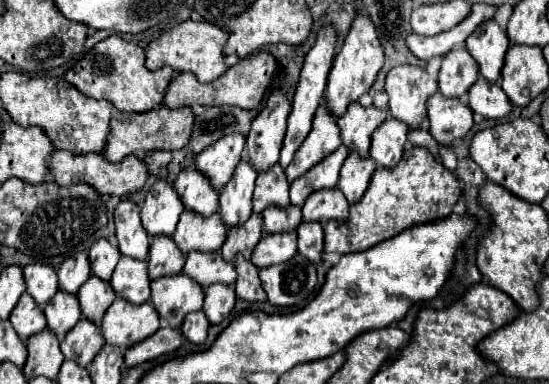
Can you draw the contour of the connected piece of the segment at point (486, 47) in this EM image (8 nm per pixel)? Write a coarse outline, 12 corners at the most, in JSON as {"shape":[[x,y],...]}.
{"shape":[[494,19],[466,39],[480,75],[496,83],[510,47]]}

